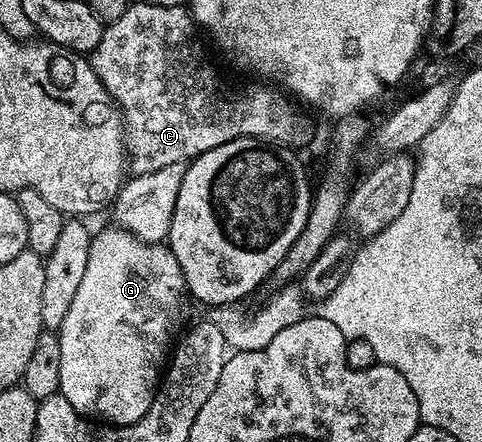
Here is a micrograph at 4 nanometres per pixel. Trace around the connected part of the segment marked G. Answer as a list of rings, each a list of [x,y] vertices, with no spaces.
[[[118,226],[98,231],[93,237],[91,250],[88,251],[86,273],[83,274],[82,284],[78,287],[78,293],[75,294],[74,301],[71,302],[71,307],[67,310],[67,318],[63,318],[63,326],[59,329],[59,386],[61,387],[59,394],[63,398],[67,398],[67,402],[71,402],[71,406],[80,416],[94,422],[104,422],[109,426],[116,425],[118,422],[131,424],[139,422],[139,418],[147,414],[147,410],[157,395],[159,381],[162,379],[163,369],[166,367],[167,357],[171,352],[171,345],[178,335],[177,327],[181,324],[181,315],[185,312],[183,300],[186,300],[186,294],[187,289],[182,268],[168,245],[149,244],[130,233],[128,229]]]

